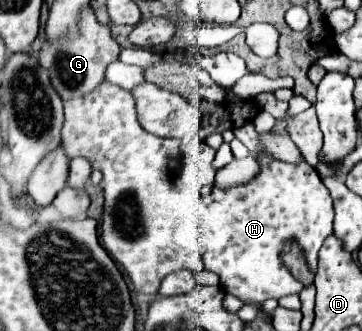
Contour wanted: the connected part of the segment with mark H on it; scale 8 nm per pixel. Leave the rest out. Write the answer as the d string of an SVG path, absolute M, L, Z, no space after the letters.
M276 160L270 168L262 168L260 178L252 182L252 186L242 186L240 190L212 190L208 198L202 200L200 206L200 224L198 224L198 242L202 244L202 256L206 262L206 270L220 276L220 288L228 294L234 294L244 304L262 304L268 298L282 298L288 294L300 294L304 288L302 282L296 282L286 266L280 262L280 252L288 252L290 240L296 240L306 256L308 266L316 272L318 250L324 240L332 234L334 222L334 206L328 188L322 184L318 172L304 162L304 166L292 166L288 162Z

